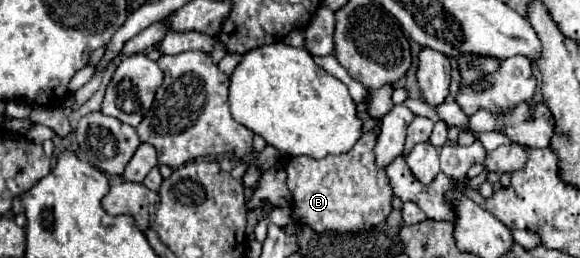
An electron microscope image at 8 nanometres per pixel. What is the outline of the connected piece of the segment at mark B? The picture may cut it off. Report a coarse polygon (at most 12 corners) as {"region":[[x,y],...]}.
{"region":[[378,130],[342,156],[286,162],[300,224],[358,232],[386,220]]}

